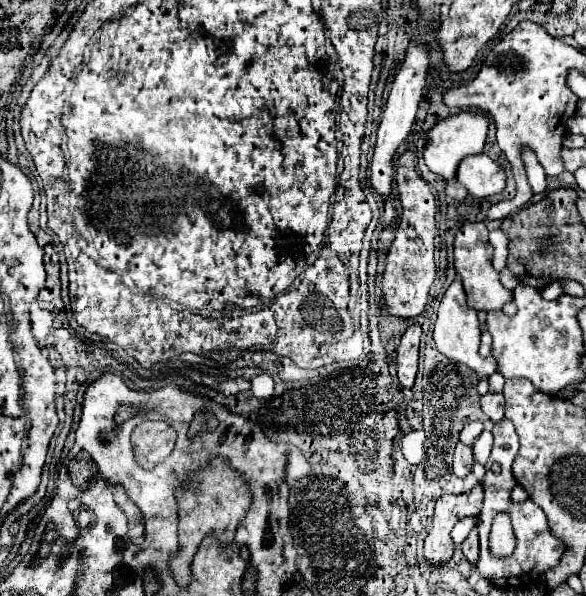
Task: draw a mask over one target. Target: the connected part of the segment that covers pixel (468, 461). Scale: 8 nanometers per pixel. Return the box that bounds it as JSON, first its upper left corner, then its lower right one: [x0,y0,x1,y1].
[454,443,474,477]

